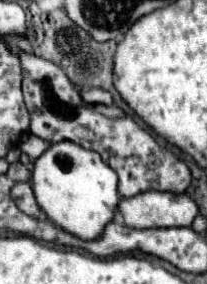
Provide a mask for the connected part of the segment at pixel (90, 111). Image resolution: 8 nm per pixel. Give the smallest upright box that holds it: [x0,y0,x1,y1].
[19,53,191,197]

